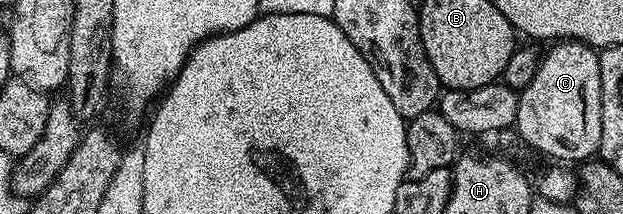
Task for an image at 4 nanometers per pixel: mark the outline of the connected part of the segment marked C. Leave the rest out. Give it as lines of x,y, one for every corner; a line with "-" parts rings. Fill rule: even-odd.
556,41
551,44
552,47
547,52
543,52
538,69
534,73
534,77
530,81
530,85
526,85
519,92
520,104
518,105
518,113
516,114
516,121
514,124
514,131
517,131
530,146
536,151
541,151
544,155
549,155
549,160
552,161
572,161
568,159
580,159
579,161
588,161
599,152
600,138
602,137
602,77
600,76
600,57
593,48
589,47
587,43
579,41

